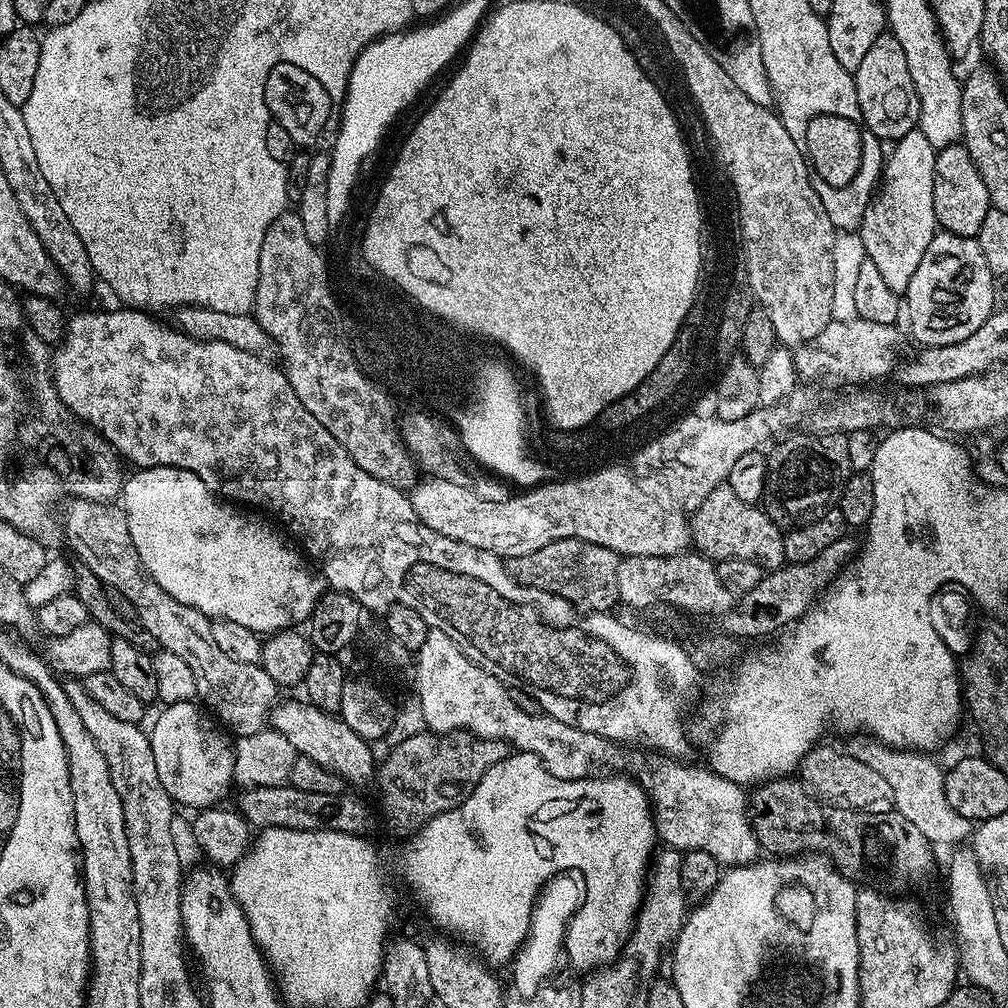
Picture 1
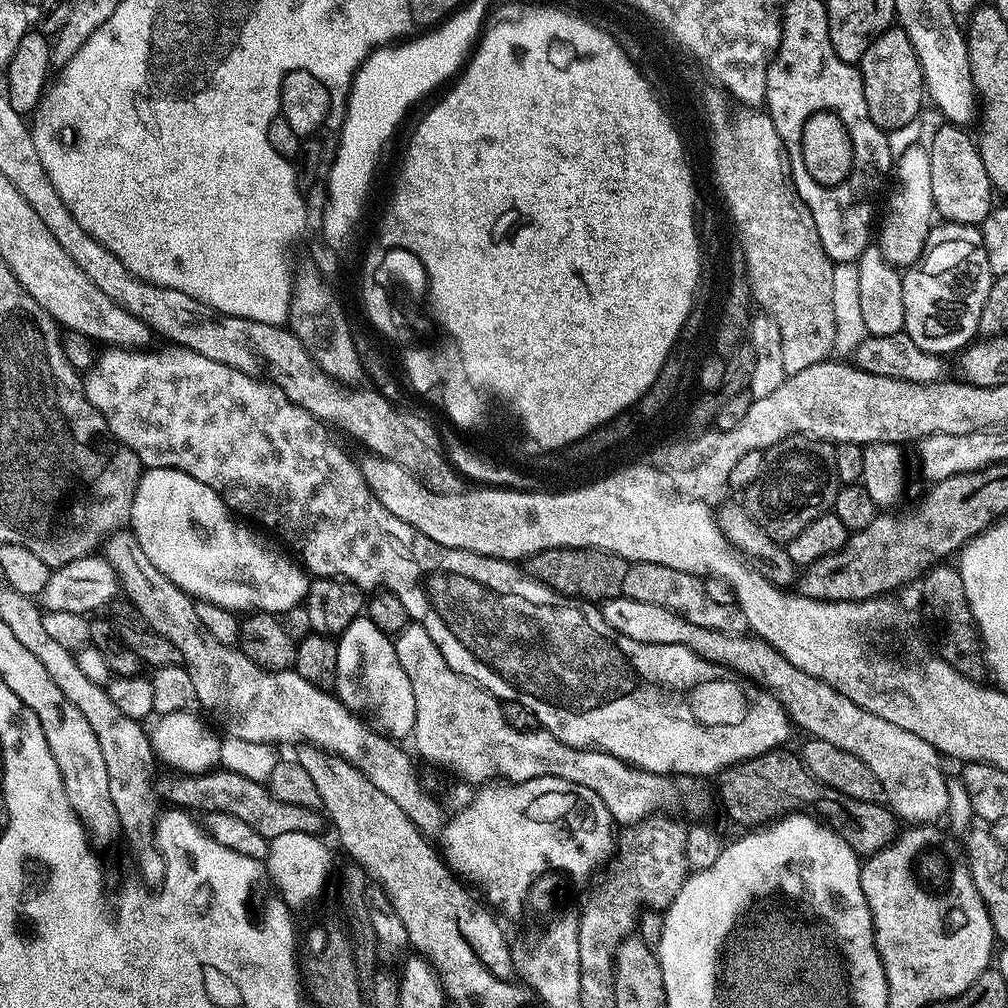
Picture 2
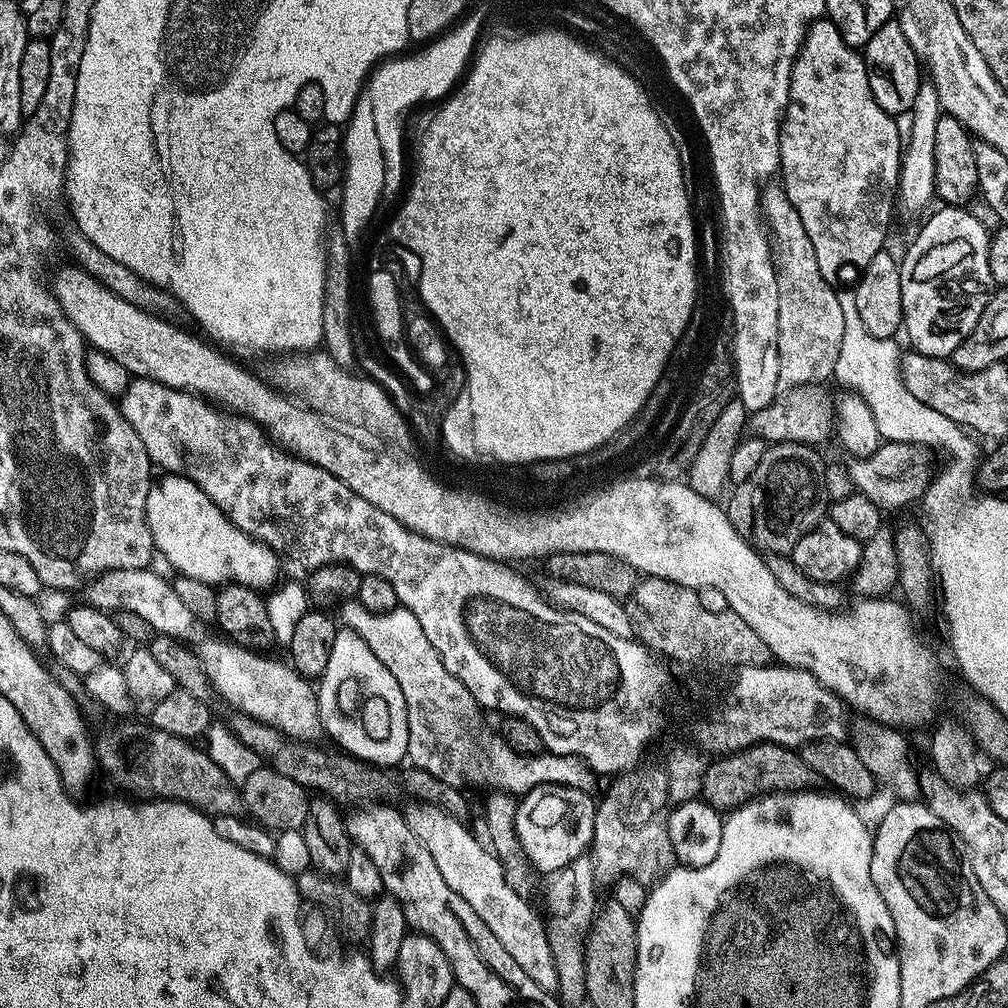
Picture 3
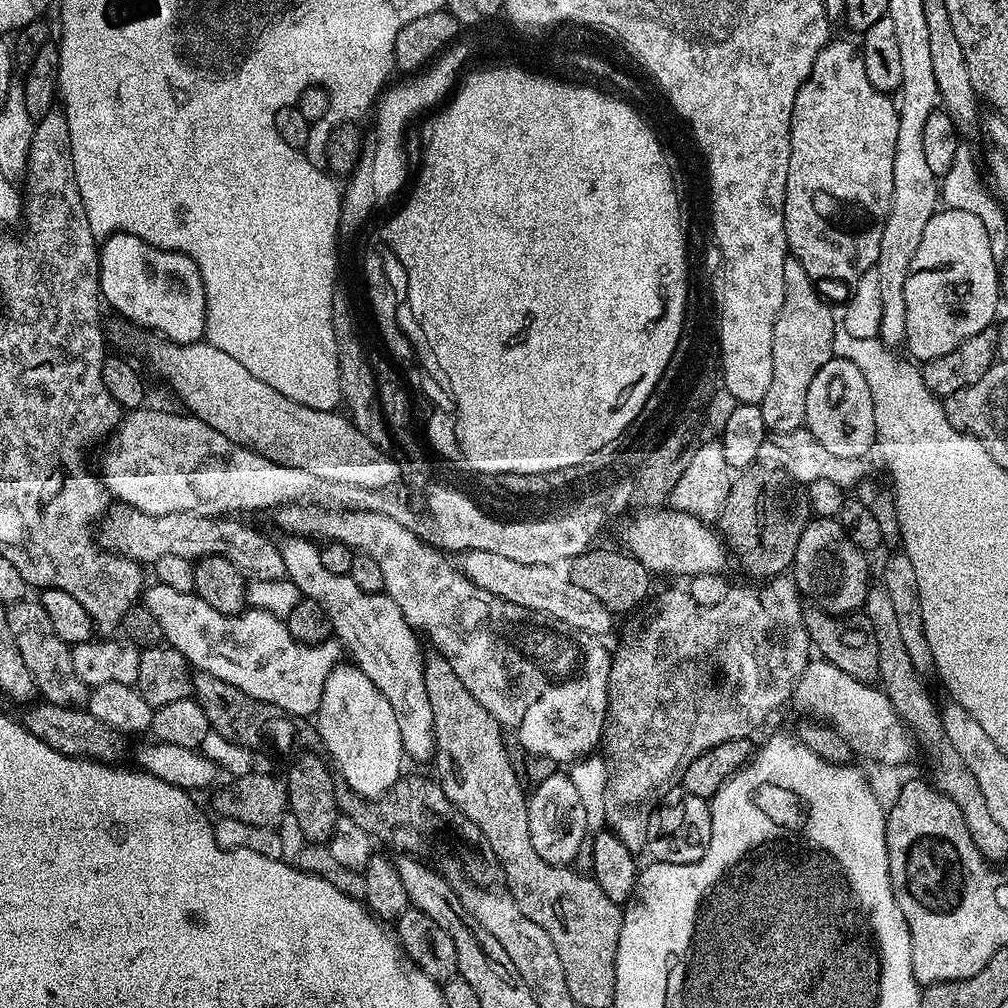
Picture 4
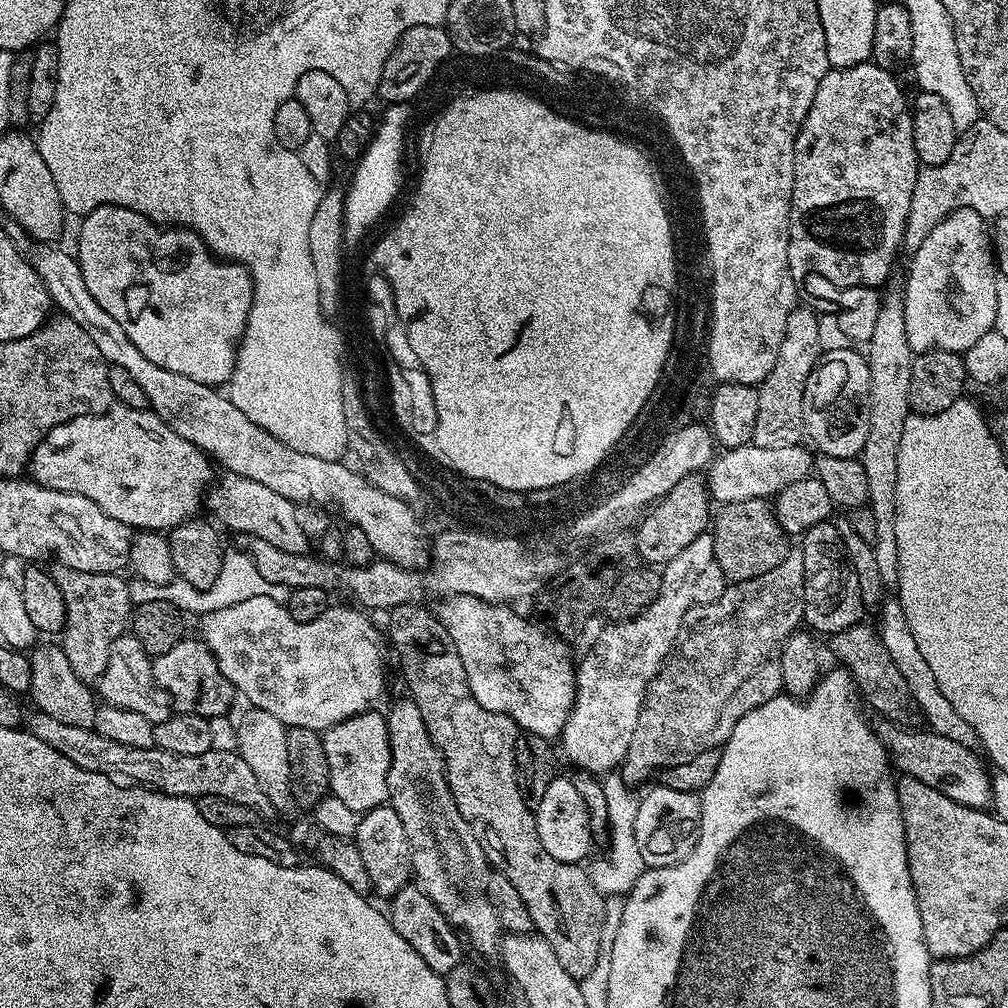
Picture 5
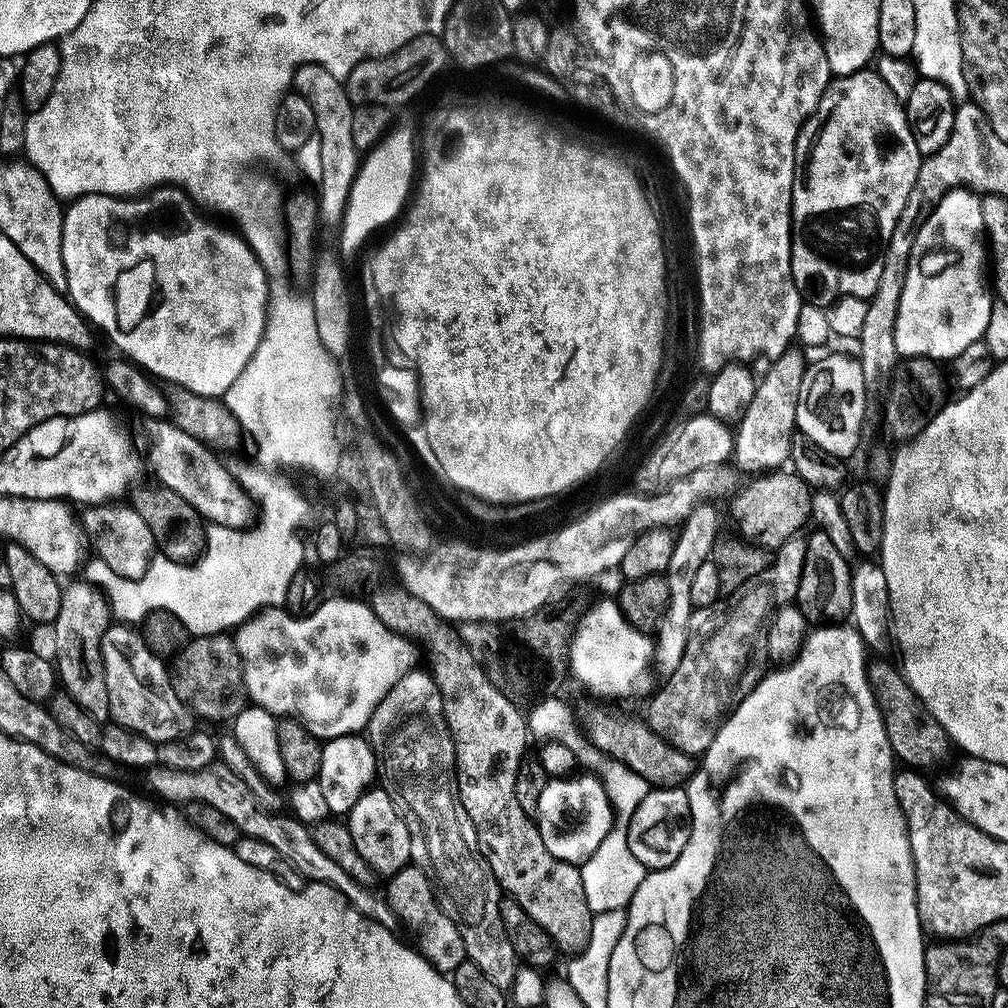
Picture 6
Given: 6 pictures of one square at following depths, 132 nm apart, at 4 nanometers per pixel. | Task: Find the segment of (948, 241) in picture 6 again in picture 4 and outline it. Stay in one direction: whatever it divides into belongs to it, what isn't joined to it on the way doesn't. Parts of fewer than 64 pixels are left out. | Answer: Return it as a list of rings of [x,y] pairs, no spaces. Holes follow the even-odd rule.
[[[945,207],[938,210],[935,215],[930,218],[930,222],[926,224],[926,230],[922,234],[922,242],[918,242],[918,254],[914,254],[914,258],[910,262],[910,274],[906,278],[906,349],[907,355],[913,361],[923,362],[925,360],[933,360],[939,356],[950,354],[950,350],[954,350],[962,342],[966,342],[970,338],[974,338],[974,334],[979,332],[987,332],[993,327],[992,319],[996,316],[996,307],[1002,303],[1000,294],[1000,274],[998,265],[994,260],[994,255],[990,252],[990,240],[986,236],[986,227],[983,222],[979,221],[974,214],[966,213],[963,210],[956,210]]]

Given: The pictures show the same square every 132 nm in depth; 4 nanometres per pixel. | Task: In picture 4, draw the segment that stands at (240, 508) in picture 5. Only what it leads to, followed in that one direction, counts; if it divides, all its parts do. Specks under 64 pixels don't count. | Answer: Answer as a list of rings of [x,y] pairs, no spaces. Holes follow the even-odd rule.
[[[285,535],[279,541],[282,562],[286,562],[286,577],[298,586],[301,597],[318,602],[326,610],[335,639],[346,649],[357,668],[386,694],[398,721],[398,734],[402,734],[404,755],[409,761],[431,761],[436,755],[434,712],[426,694],[424,677],[425,653],[420,653],[417,633],[408,625],[398,602],[384,592],[366,594],[348,575],[333,574],[322,566],[320,548],[303,536]]]

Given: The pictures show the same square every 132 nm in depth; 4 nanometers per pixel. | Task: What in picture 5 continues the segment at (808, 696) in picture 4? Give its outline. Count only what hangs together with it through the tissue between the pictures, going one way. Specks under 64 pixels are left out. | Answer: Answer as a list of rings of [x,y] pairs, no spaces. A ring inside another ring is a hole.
[[[891,722],[881,725],[878,735],[884,743],[891,767],[897,773],[918,778],[918,782],[926,782],[926,786],[934,786],[938,794],[946,794],[946,798],[966,808],[984,810],[989,807],[990,772],[984,769],[969,745],[959,744],[931,730],[911,732],[911,727],[897,726]]]

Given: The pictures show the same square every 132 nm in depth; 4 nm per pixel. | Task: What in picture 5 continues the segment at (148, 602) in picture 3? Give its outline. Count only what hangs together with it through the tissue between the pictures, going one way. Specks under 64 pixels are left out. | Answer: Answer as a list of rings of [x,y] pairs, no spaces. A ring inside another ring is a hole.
[[[269,596],[246,598],[246,602],[203,613],[199,617],[198,636],[214,654],[222,674],[226,674],[243,699],[245,696],[249,700],[251,707],[274,714],[288,728],[302,727],[323,733],[359,712],[369,711],[384,688],[384,652],[380,640],[364,618],[365,613],[352,608],[330,606],[314,622],[299,624],[290,618],[280,600]]]

